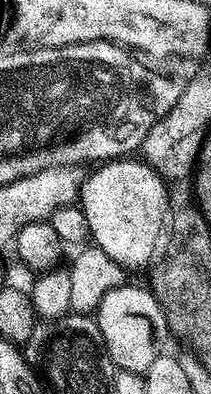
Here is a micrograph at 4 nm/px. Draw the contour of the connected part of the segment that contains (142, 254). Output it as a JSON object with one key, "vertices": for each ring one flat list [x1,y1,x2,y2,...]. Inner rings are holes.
{"vertices":[[125,156,97,165,93,169,96,171,89,178,87,175,83,179,78,199,78,205,86,216,91,241,100,246,102,252,106,252,112,260,126,268,146,265,151,260,152,253,154,253,154,258,166,230,167,187,165,179,160,177,159,171,152,165,143,160,135,162,134,159,135,157]]}

